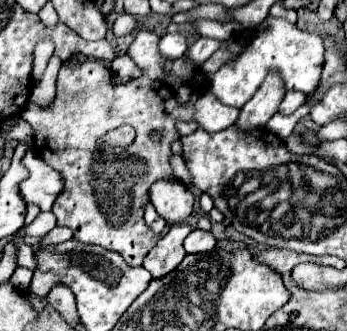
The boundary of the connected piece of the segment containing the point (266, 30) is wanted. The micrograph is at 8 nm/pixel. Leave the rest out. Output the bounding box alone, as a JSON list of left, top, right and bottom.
[208,16,324,108]

